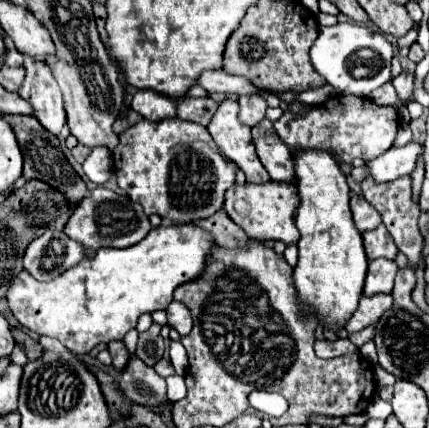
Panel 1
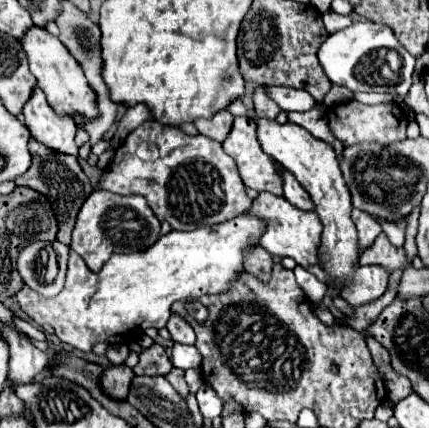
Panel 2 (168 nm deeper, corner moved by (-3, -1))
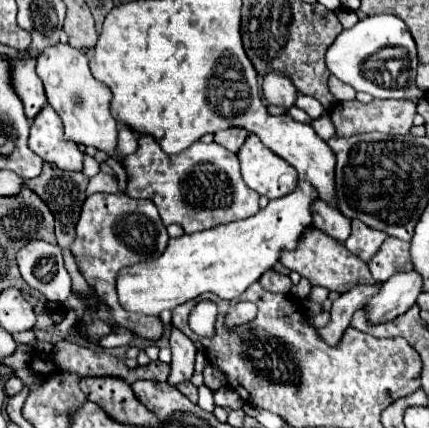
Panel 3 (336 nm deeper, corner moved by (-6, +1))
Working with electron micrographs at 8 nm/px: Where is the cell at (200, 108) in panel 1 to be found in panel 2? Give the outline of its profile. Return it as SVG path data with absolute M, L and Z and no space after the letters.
M223 109L223 111L217 111L209 119L195 119L193 123L199 133L203 133L215 141L223 141L227 137L227 131L231 131L233 115L227 109Z

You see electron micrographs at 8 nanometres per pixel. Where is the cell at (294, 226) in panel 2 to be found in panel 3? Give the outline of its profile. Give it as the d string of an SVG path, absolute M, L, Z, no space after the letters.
M310 229L310 233L306 233L306 237L302 237L302 245L298 245L298 253L282 253L280 263L284 267L288 267L290 271L300 273L314 287L320 285L320 287L326 287L328 291L336 291L336 293L346 293L356 285L376 285L376 281L370 275L368 265L364 261L358 261L358 257L354 257L344 245L330 241L326 237L326 233L322 233L320 229Z

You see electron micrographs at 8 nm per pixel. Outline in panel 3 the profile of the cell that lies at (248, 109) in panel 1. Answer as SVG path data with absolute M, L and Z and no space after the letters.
M268 73L262 83L262 93L270 105L280 107L292 107L298 97L298 89L294 87L292 79L282 73Z

